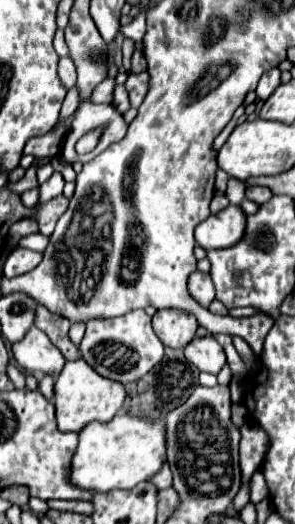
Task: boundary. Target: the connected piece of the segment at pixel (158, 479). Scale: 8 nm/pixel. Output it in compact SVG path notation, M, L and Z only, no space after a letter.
M165 465L159 473L155 473L155 477L153 477L151 481L157 485L157 489L167 489L167 487L173 485L173 473L171 473L171 469Z

